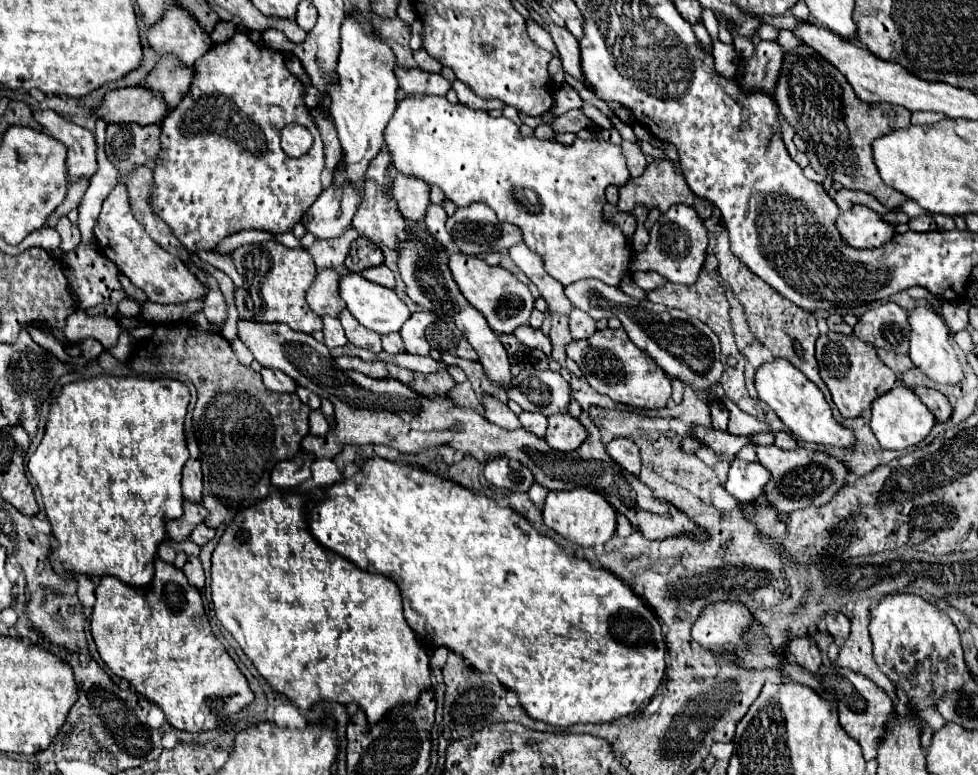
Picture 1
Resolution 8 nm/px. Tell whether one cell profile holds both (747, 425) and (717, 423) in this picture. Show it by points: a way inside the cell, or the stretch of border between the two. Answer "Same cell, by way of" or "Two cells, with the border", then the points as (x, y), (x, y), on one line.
Two cells, with the border (720, 402), (725, 407), (728, 408), (728, 411), (730, 411), (730, 418), (727, 430)

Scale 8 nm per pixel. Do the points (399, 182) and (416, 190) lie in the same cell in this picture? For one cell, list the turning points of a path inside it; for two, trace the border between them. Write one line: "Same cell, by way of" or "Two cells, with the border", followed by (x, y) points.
Same cell, by way of (408, 188)

